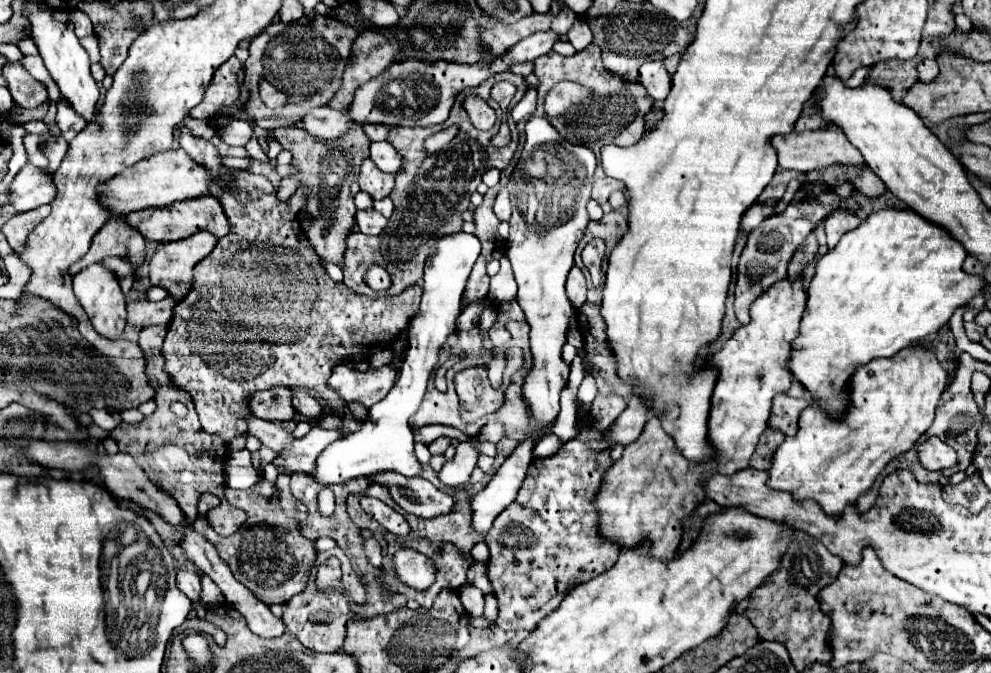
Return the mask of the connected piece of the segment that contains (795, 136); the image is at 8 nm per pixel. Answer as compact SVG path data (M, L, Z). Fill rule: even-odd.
M816 130L816 132L790 132L790 134L778 134L772 138L774 148L778 150L778 164L784 170L798 170L798 172L812 172L812 170L824 170L832 164L844 164L844 166L858 166L864 168L866 162L862 154L850 144L846 134L842 130Z

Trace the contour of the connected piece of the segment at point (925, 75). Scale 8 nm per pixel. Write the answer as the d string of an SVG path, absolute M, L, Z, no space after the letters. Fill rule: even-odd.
M924 60L922 64L918 64L918 74L922 82L932 82L938 74L938 64L934 60Z

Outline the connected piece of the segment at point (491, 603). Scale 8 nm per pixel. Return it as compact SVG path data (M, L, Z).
M489 594L485 597L486 610L484 610L484 616L486 616L486 620L489 621L490 626L495 625L495 621L498 616L498 606L496 606L496 600L494 598L489 598L489 596L493 596L493 594Z

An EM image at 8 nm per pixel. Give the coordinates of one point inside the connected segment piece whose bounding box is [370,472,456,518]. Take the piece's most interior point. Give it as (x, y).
(417, 496)

